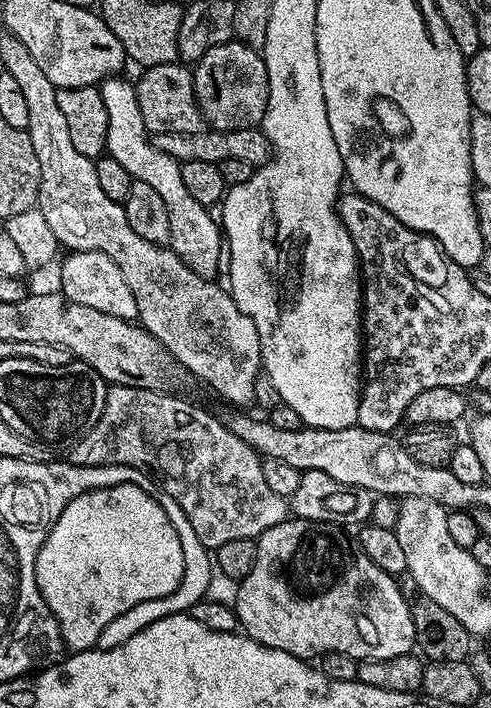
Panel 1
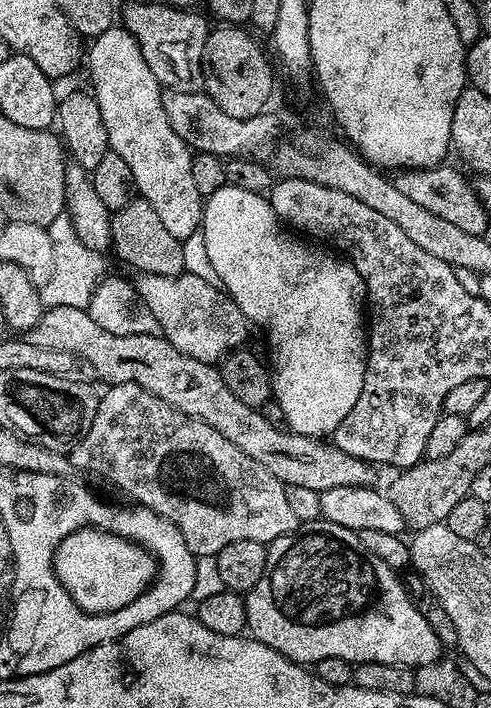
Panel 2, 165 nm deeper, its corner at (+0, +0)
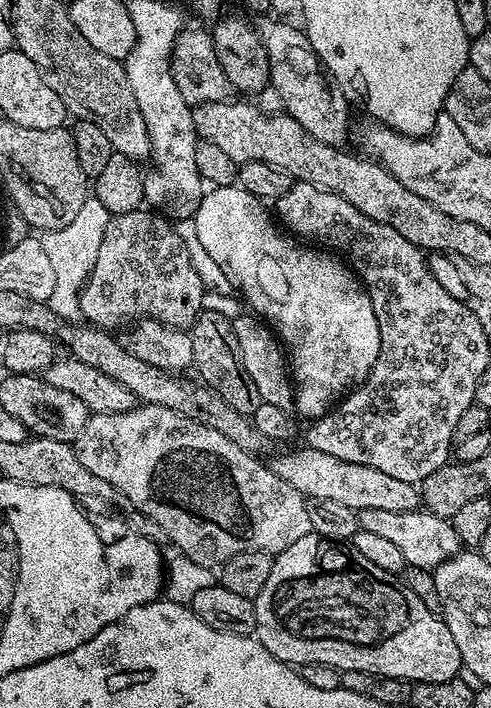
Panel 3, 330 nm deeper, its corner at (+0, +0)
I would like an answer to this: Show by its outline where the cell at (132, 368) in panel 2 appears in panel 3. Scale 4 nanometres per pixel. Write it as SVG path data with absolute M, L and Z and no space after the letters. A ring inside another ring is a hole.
M307 446L296 448L293 452L284 452L270 460L270 467L282 482L290 482L294 490L298 490L305 498L327 498L342 506L362 510L398 510L399 512L415 512L421 507L420 489L410 482L402 482L386 474L382 470L374 470L374 466L358 466L358 462L342 462L342 458L334 458L331 454L322 454L322 450L314 450Z

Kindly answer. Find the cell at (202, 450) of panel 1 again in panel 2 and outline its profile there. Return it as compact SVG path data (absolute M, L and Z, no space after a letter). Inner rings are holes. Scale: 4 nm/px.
M113 384L103 390L105 392L101 391L96 401L94 422L88 433L67 453L68 460L77 473L93 472L94 475L109 480L114 487L121 488L128 496L133 496L136 499L133 501L137 505L154 510L154 514L169 520L180 531L186 546L190 546L193 556L217 556L222 550L222 546L230 546L230 542L249 540L267 546L279 536L290 534L298 526L298 521L294 518L294 513L286 499L284 483L278 478L274 478L274 474L270 474L270 470L266 470L266 466L258 466L258 462L254 462L254 458L250 458L250 454L242 454L242 450L238 450L238 446L234 446L234 442L230 442L230 438L222 438L222 434L218 434L218 430L214 430L214 426L206 426L206 422L202 422L198 418L190 418L190 414L182 414L182 410L162 402L162 398L150 394L137 384Z

